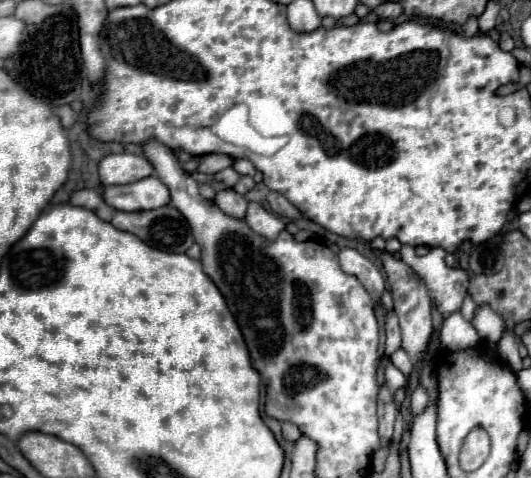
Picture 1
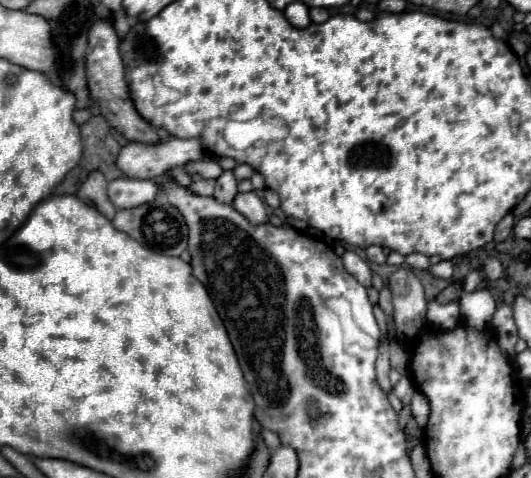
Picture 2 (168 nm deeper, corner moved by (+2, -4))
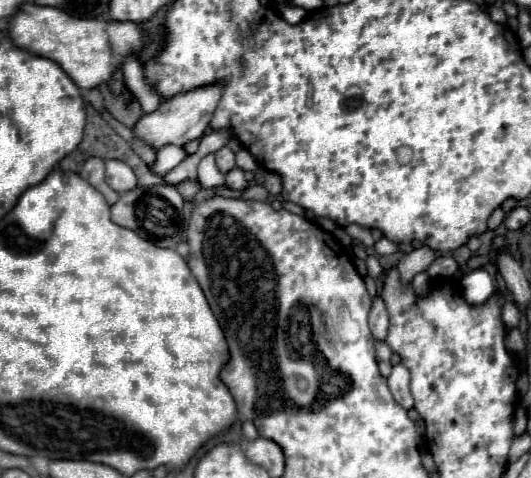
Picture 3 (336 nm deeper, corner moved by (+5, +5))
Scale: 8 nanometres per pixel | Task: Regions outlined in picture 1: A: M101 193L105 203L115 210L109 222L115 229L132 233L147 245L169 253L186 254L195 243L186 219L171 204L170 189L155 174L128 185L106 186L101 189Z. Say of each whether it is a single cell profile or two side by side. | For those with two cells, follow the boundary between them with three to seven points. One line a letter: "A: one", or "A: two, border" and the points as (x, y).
A: two, border (170, 204), (140, 211), (115, 210)

